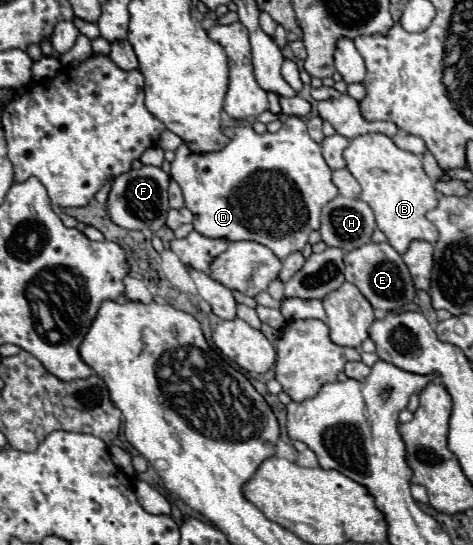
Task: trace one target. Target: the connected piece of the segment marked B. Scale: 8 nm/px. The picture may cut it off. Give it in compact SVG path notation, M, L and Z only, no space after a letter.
M365 134L349 142L343 158L347 170L361 184L361 200L375 212L377 228L399 254L403 254L413 240L427 240L433 244L439 238L435 224L425 218L425 214L437 206L437 192L433 180L425 174L419 156L397 148L385 134Z

